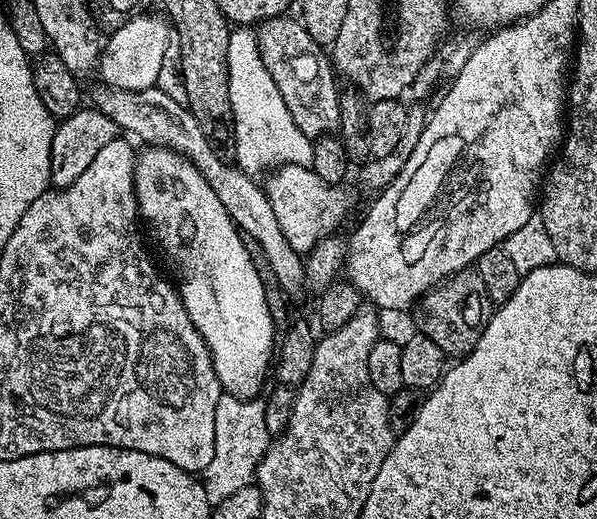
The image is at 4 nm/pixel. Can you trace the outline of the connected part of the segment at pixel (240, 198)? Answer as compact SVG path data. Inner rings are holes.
M154 86L140 91L104 90L95 96L94 103L100 112L111 117L122 131L132 137L137 136L146 145L164 148L174 148L182 153L187 160L194 163L202 176L209 182L213 192L217 194L225 210L236 224L236 227L254 244L259 244L263 254L264 263L270 266L274 276L285 292L291 290L303 290L305 286L305 265L302 255L293 250L285 239L285 234L278 225L277 216L273 206L269 204L264 187L254 181L250 173L226 160L208 141L207 135L201 130L197 120L184 103L173 101L169 94L165 94L159 87ZM135 135L135 136L134 136ZM254 241L254 242L253 242Z

